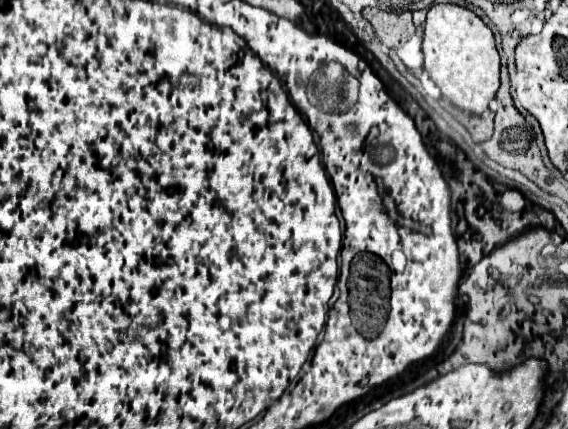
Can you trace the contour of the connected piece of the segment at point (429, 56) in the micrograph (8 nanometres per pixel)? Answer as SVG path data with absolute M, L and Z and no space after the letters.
M434 4L424 22L424 70L454 106L482 114L500 86L500 56L490 28L468 8Z

